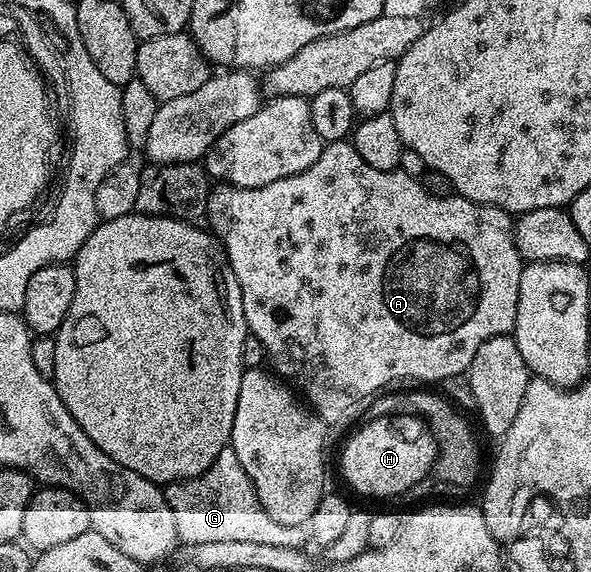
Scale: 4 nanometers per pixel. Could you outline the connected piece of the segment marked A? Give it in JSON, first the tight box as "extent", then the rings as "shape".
{"extent":[207,140,523,426],"shape":[[[345,140],[326,143],[317,161],[307,166],[307,170],[279,182],[267,182],[267,186],[254,188],[240,188],[228,182],[218,185],[209,193],[207,224],[213,235],[221,241],[231,270],[239,282],[243,314],[247,318],[250,333],[263,342],[268,363],[274,364],[272,367],[276,375],[296,386],[299,392],[301,387],[300,395],[327,426],[339,423],[357,403],[360,405],[388,389],[392,380],[440,382],[452,375],[468,373],[471,358],[475,358],[475,350],[479,350],[487,338],[512,333],[519,306],[519,278],[523,261],[513,237],[514,217],[501,208],[493,204],[475,204],[466,196],[456,194],[447,198],[432,196],[420,180],[413,180],[399,170],[380,172],[375,170],[375,166],[367,166],[367,162],[359,158],[352,143]]]}

